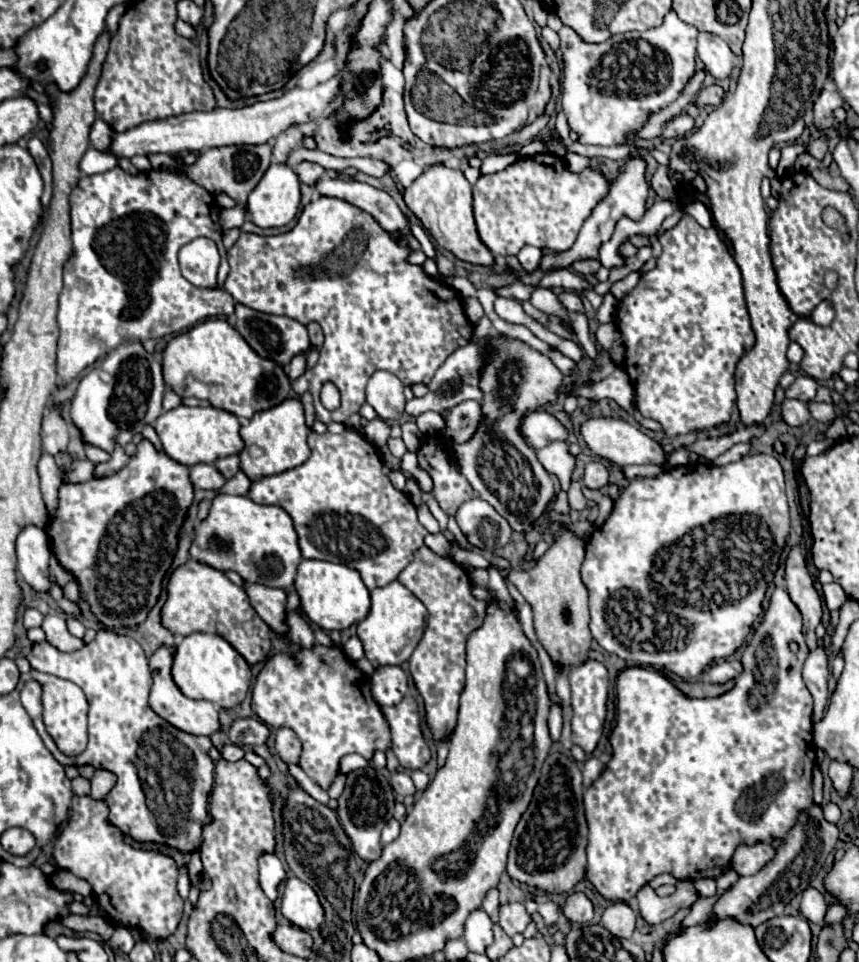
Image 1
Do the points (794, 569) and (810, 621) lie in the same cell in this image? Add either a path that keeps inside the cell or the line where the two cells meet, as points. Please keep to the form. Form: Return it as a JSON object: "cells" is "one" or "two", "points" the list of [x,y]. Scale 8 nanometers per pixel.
{"cells":"one","points":[[796,597]]}

